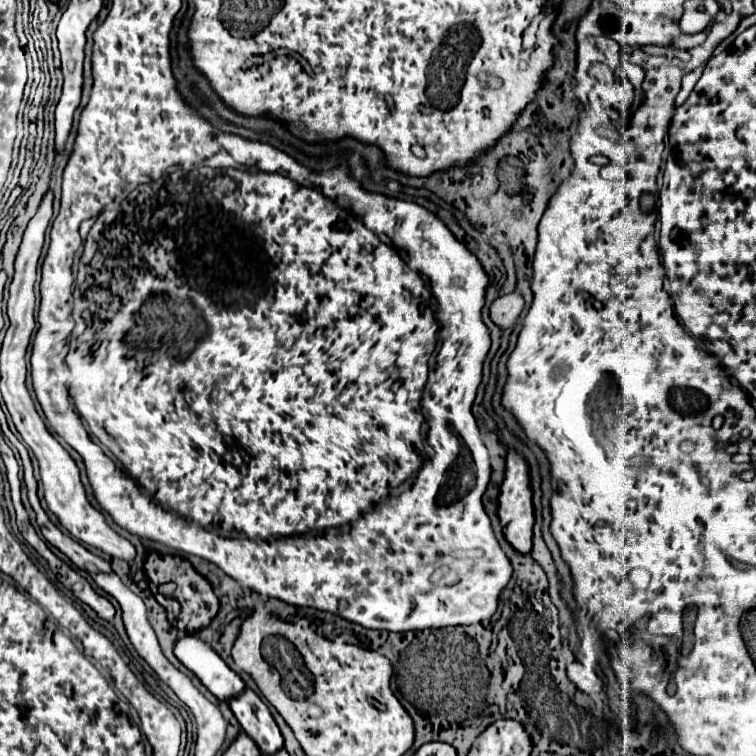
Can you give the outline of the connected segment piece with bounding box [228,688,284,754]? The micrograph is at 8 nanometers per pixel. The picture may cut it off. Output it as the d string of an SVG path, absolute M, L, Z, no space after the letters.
M246 688L242 694L228 700L230 710L234 712L236 720L240 722L242 730L258 744L260 752L274 754L284 746L284 738L266 708L266 704L260 700L256 692Z

